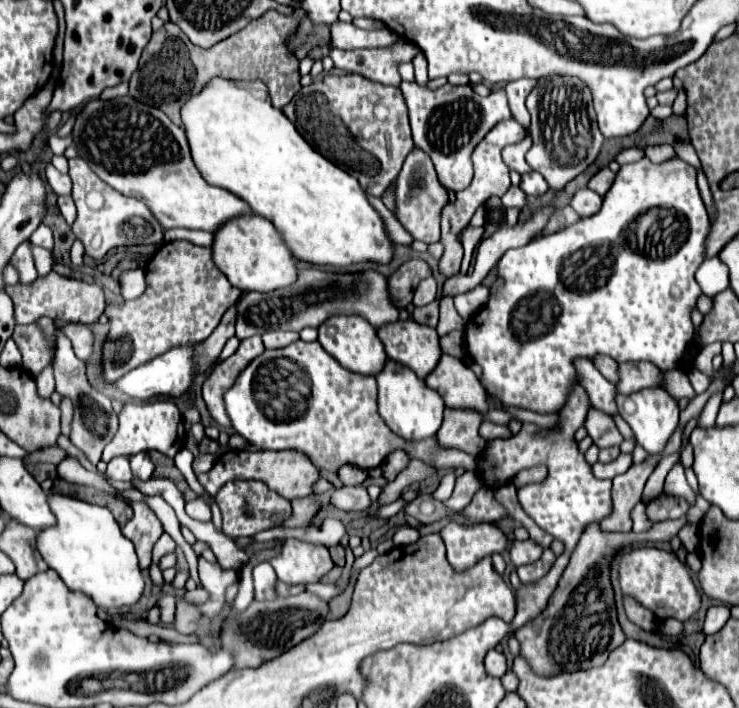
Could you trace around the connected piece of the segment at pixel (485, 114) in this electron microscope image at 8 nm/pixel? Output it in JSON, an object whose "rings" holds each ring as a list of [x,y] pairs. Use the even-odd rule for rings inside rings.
{"rings":[[[451,74],[447,79],[447,84],[437,90],[421,88],[421,84],[417,82],[401,82],[399,88],[409,106],[415,146],[431,156],[435,170],[439,174],[439,182],[445,188],[457,192],[469,186],[473,178],[473,164],[471,164],[473,148],[485,138],[485,134],[499,120],[511,118],[511,112],[503,90],[493,90],[489,96],[479,96],[471,90],[471,86],[463,86],[461,90],[457,90],[457,86],[469,83],[468,75]],[[459,108],[461,108],[461,118],[459,118]]]}

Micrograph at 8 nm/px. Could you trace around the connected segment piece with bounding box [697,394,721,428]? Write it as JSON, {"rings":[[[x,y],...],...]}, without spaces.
{"rings":[[[715,394],[709,398],[709,402],[705,404],[705,408],[701,410],[699,418],[697,418],[697,426],[699,428],[707,428],[707,426],[713,426],[715,424],[715,416],[717,416],[717,410],[721,406],[721,394]]]}

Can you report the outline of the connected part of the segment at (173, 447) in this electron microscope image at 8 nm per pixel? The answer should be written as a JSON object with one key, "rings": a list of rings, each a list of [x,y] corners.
{"rings":[[[157,400],[149,404],[125,402],[123,410],[119,412],[119,430],[115,438],[105,446],[103,460],[109,462],[116,456],[137,454],[145,450],[159,450],[167,454],[169,458],[173,458],[183,446],[185,446],[185,424],[183,424],[183,416],[175,402],[171,400]]]}

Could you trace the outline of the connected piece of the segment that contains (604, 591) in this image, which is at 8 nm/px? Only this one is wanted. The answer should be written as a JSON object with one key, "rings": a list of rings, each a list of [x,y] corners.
{"rings":[[[599,522],[585,528],[545,612],[515,632],[521,646],[521,656],[535,674],[555,676],[567,670],[601,666],[609,652],[615,650],[617,644],[625,642],[625,634],[617,620],[615,594],[611,586],[611,562],[621,548],[635,542],[645,542],[643,534],[603,532]]]}

